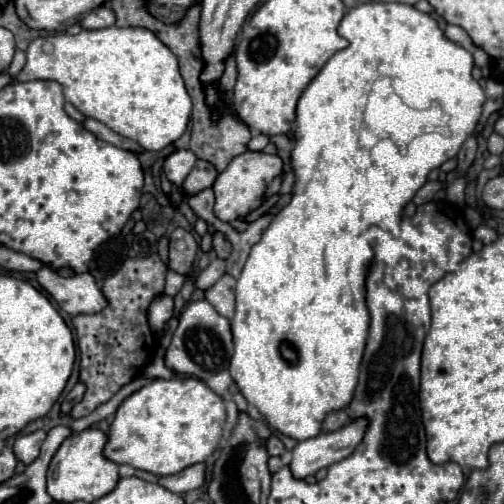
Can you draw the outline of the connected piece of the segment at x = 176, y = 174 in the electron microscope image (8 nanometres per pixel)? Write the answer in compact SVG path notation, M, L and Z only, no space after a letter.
M176 150L176 152L172 152L164 160L164 174L166 174L166 178L180 186L184 182L184 178L188 176L188 172L194 168L196 160L198 158L190 150Z

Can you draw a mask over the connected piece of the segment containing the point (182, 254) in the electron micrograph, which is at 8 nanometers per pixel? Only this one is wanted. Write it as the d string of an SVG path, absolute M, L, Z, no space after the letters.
M176 228L170 236L170 262L168 262L168 266L178 274L188 274L194 264L196 252L198 252L198 242L194 240L194 236L184 228Z

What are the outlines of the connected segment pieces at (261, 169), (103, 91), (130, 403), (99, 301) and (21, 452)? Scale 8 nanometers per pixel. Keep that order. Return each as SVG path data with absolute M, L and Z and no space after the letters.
M244 152L230 166L218 174L214 182L214 194L216 194L216 204L214 204L214 214L222 220L228 222L236 232L244 232L248 228L248 222L244 220L250 212L262 206L264 194L268 184L282 172L282 158L278 154L266 154L266 152Z
M102 28L82 30L76 36L50 34L30 42L26 50L26 64L16 76L18 82L30 80L54 80L62 86L66 102L76 106L84 116L100 120L116 134L138 142L144 150L162 150L176 142L188 126L192 102L184 88L176 56L146 28Z
M192 376L154 379L118 406L104 456L116 464L128 464L156 476L170 476L196 462L204 462L216 450L224 420L224 400L206 382Z
M40 268L36 280L58 302L58 306L72 316L96 314L106 306L106 298L102 298L100 288L88 272L64 278L50 268Z
M36 430L36 432L28 434L28 436L20 436L14 442L14 454L16 454L16 458L20 462L24 462L24 464L34 462L38 458L38 454L40 454L40 446L42 446L44 438L46 438L44 430Z

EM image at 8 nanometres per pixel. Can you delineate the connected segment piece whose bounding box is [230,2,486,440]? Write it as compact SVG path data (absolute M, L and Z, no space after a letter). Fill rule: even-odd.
M386 2L360 4L360 6L352 8L342 18L342 22L338 26L338 34L342 38L346 38L350 46L336 52L324 64L324 68L318 72L318 76L310 82L310 86L304 90L302 98L298 100L296 132L294 132L296 144L292 150L292 168L296 174L294 194L292 194L290 204L274 216L274 220L268 226L268 230L264 232L262 240L258 244L254 244L254 248L246 260L246 266L242 270L242 276L238 278L238 284L236 284L236 314L230 322L232 334L234 334L234 356L230 362L230 374L236 382L236 386L240 388L242 396L248 400L248 404L260 412L260 416L268 422L270 428L274 428L294 440L308 440L308 438L318 436L326 414L332 410L346 408L352 402L354 390L358 384L360 360L362 360L368 326L370 326L370 316L368 316L368 308L364 302L364 278L366 278L366 268L368 268L374 252L372 252L370 244L366 242L366 238L360 232L352 230L350 222L362 222L364 216L382 216L382 220L394 222L396 218L388 210L404 210L406 202L410 202L412 196L416 194L416 190L426 182L426 176L430 174L430 170L438 168L440 164L444 164L446 160L450 160L458 154L464 140L474 132L476 122L482 112L482 104L486 102L484 90L472 78L472 66L474 66L472 54L466 52L462 46L446 40L442 30L438 28L438 22L434 18L430 18L428 14L418 12L414 6L386 4ZM438 144L440 146L444 144L444 148L440 148L442 156L440 154L432 156L432 148L436 148Z

